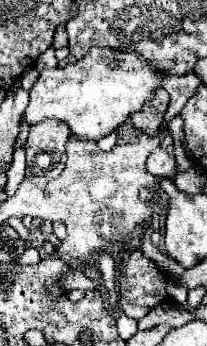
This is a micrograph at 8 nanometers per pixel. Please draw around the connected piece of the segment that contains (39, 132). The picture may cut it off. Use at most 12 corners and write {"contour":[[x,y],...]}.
{"contour":[[46,119],[30,127],[26,179],[46,185],[66,165],[70,129]]}

